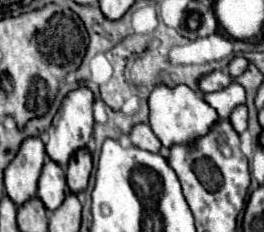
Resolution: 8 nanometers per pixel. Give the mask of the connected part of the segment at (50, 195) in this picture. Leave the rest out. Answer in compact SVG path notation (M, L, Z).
M48 158L44 162L44 168L42 168L42 174L38 180L38 196L42 198L42 202L46 204L48 210L54 210L54 208L58 208L58 204L62 204L64 192L66 192L64 168Z

